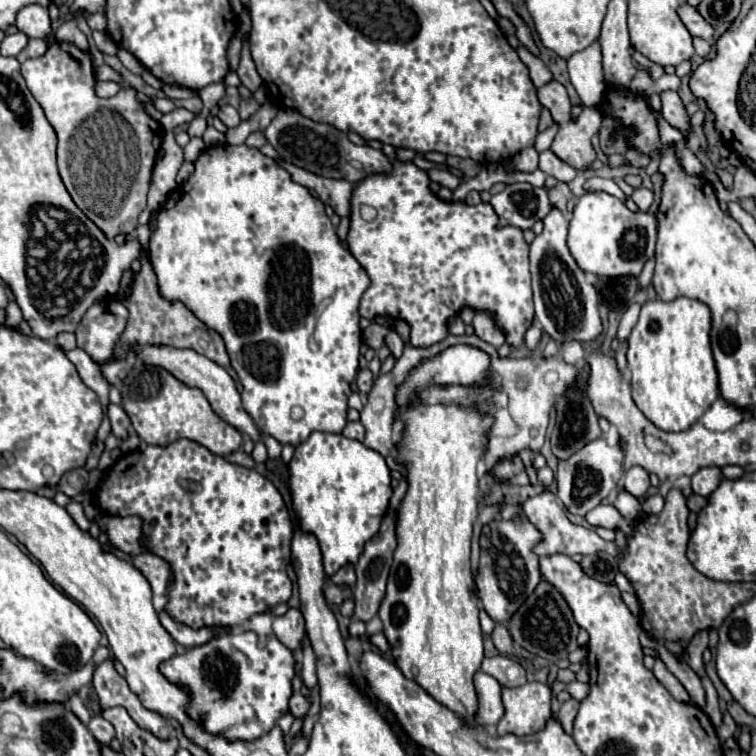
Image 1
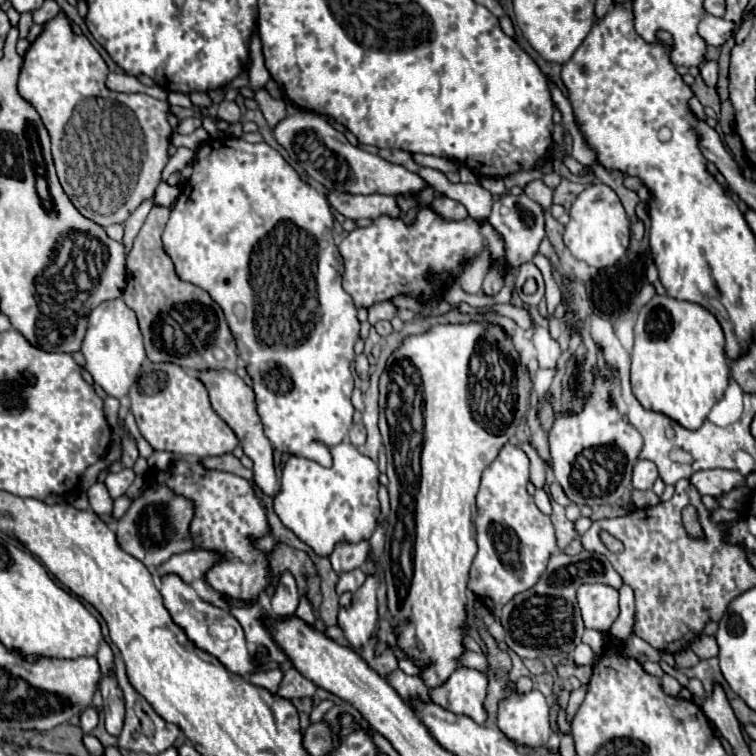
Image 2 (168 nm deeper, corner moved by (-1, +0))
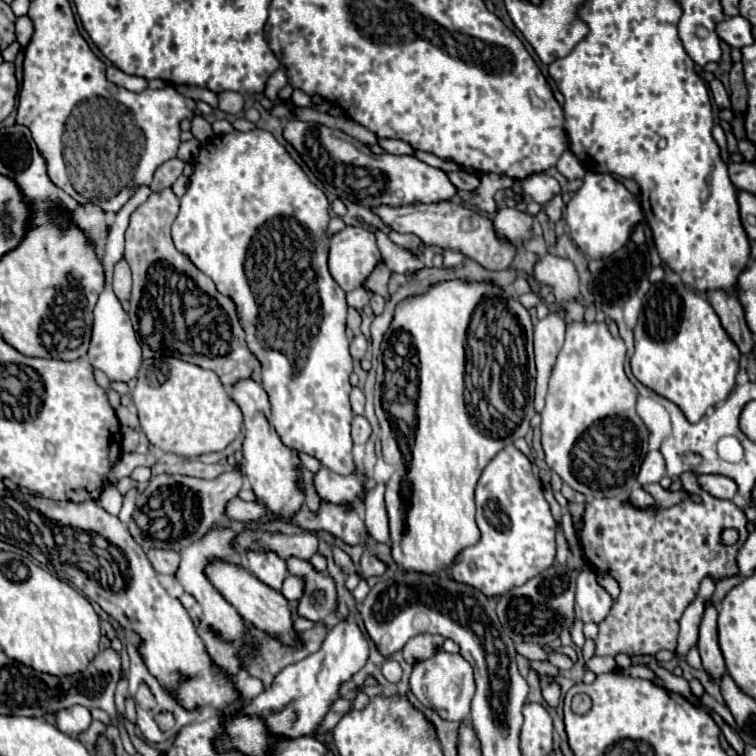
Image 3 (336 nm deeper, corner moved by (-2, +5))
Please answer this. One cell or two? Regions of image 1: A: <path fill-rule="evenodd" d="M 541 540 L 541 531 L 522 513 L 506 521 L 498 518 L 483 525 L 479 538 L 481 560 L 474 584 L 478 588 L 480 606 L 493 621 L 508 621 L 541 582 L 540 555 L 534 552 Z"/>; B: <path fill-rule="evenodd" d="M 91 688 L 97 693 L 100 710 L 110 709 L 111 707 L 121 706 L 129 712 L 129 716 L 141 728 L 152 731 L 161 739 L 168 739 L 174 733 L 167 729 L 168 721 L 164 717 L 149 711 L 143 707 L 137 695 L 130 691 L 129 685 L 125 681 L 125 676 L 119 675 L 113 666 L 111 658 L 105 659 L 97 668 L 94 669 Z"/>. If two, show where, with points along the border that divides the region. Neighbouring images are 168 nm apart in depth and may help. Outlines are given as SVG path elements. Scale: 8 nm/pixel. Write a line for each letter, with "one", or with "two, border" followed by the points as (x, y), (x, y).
A: one
B: one

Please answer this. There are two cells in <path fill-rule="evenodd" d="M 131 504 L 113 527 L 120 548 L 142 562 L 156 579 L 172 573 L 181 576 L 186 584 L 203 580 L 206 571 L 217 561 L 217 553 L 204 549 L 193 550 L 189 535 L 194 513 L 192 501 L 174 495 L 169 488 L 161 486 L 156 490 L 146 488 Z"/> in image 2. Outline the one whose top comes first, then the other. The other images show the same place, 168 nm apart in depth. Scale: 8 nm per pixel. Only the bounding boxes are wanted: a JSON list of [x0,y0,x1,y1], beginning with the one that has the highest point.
[[113,486,194,575],[156,550,217,584]]

